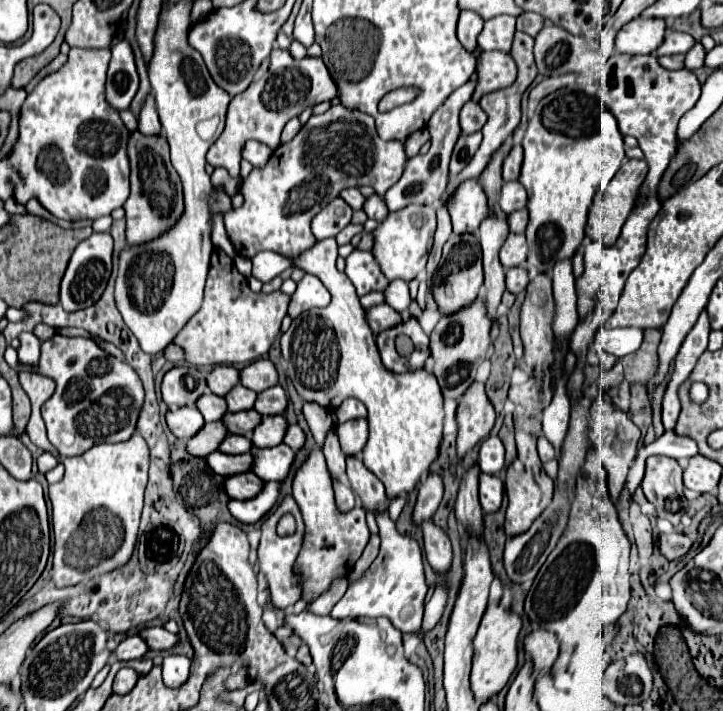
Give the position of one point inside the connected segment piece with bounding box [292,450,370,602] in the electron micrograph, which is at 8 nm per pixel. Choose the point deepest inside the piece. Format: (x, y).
(334, 541)

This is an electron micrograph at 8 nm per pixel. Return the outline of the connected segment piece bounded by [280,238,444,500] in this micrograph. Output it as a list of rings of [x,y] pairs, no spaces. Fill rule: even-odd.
[[[334,238],[320,240],[306,252],[290,256],[294,268],[322,280],[332,294],[332,302],[326,308],[304,312],[298,320],[292,320],[290,328],[280,336],[280,350],[288,364],[286,374],[304,402],[316,402],[326,410],[336,410],[346,398],[356,398],[366,406],[370,434],[362,460],[364,466],[380,478],[388,498],[392,500],[414,490],[420,484],[422,474],[438,456],[444,420],[442,392],[428,368],[418,368],[406,374],[394,374],[384,368],[375,334],[364,318],[358,294],[354,292],[348,276],[336,270],[336,258],[338,244],[334,244]],[[332,346],[336,346],[340,354],[334,384],[330,384]]]

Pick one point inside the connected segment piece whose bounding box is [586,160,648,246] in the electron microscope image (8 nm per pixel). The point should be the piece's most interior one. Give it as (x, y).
(605, 219)

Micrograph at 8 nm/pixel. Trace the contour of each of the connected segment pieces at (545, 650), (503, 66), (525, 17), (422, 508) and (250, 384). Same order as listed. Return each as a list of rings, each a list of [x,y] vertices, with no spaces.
[[[538,630],[524,638],[524,652],[538,672],[546,672],[558,658],[558,638],[552,632]]]
[[[480,52],[476,62],[478,84],[472,94],[472,102],[480,102],[482,96],[508,88],[516,80],[516,64],[506,52]]]
[[[524,12],[516,22],[516,30],[522,30],[530,36],[536,36],[542,30],[542,22],[544,22],[542,16],[536,16],[532,12]]]
[[[430,472],[422,484],[420,484],[420,492],[418,492],[418,502],[416,502],[416,508],[414,508],[414,522],[420,524],[422,520],[430,518],[440,500],[442,500],[442,490],[444,490],[444,484],[442,484],[442,478],[440,474],[436,472]]]
[[[258,358],[246,368],[240,370],[240,384],[254,390],[254,392],[264,392],[270,386],[278,384],[278,374],[274,364],[268,358]]]

